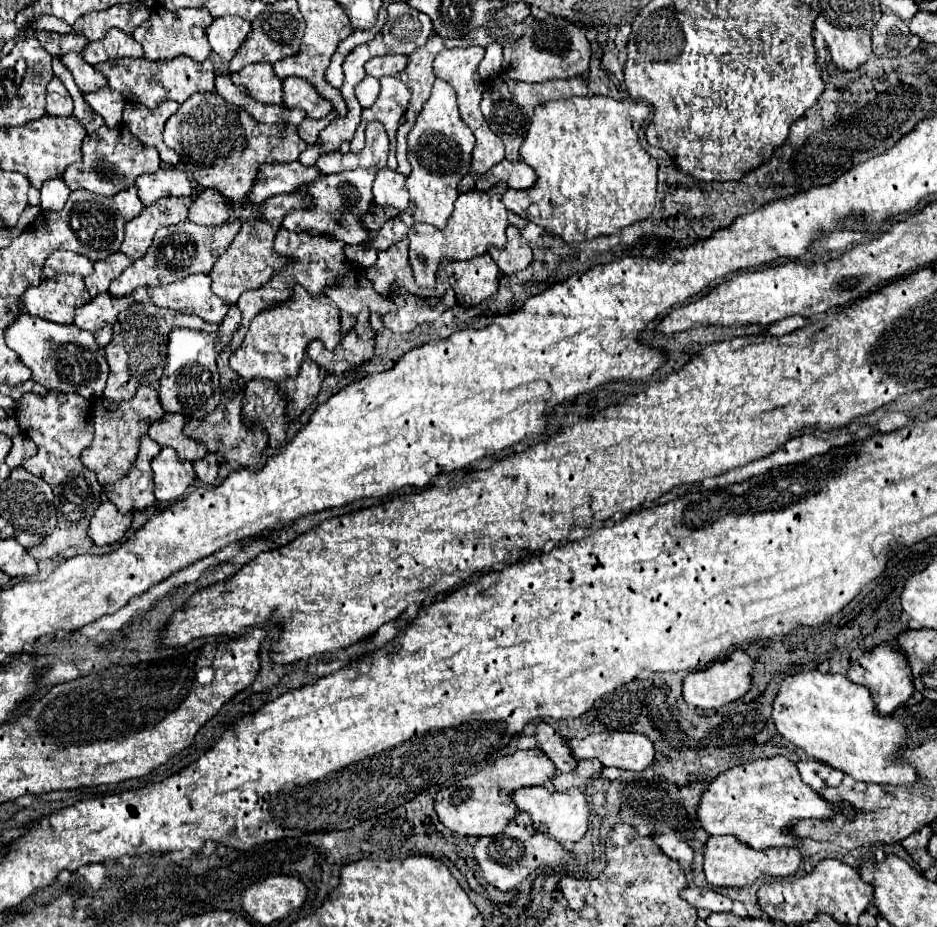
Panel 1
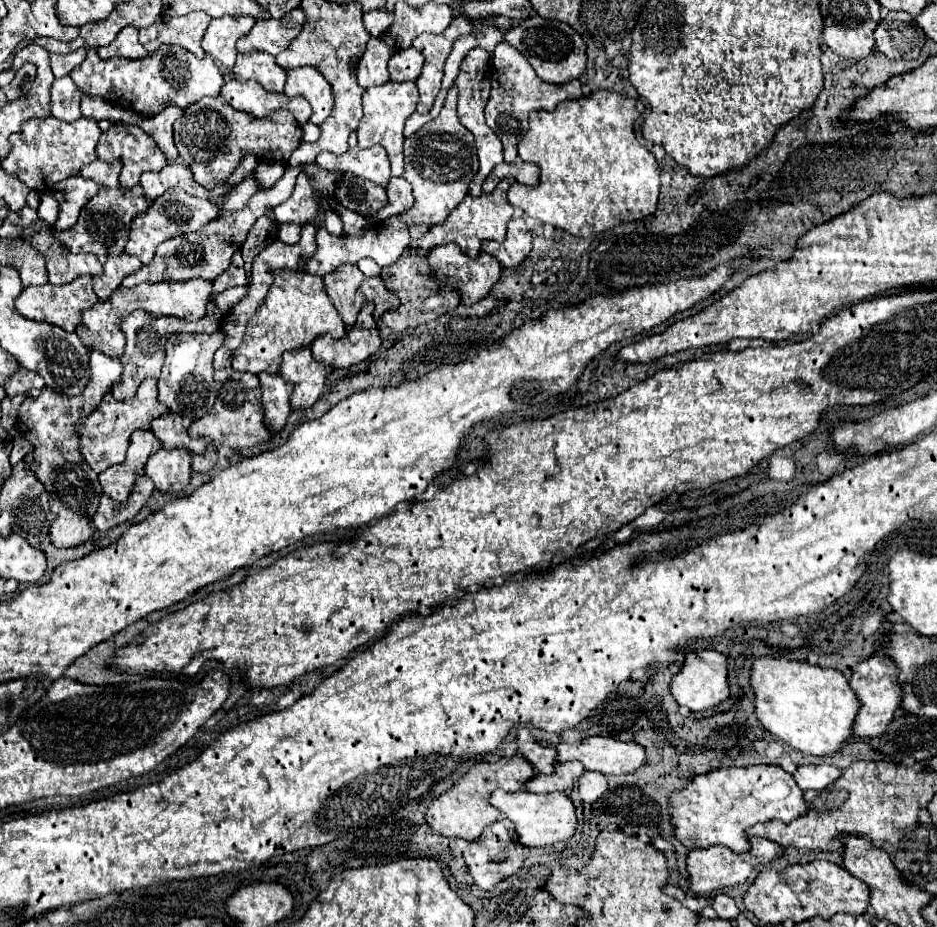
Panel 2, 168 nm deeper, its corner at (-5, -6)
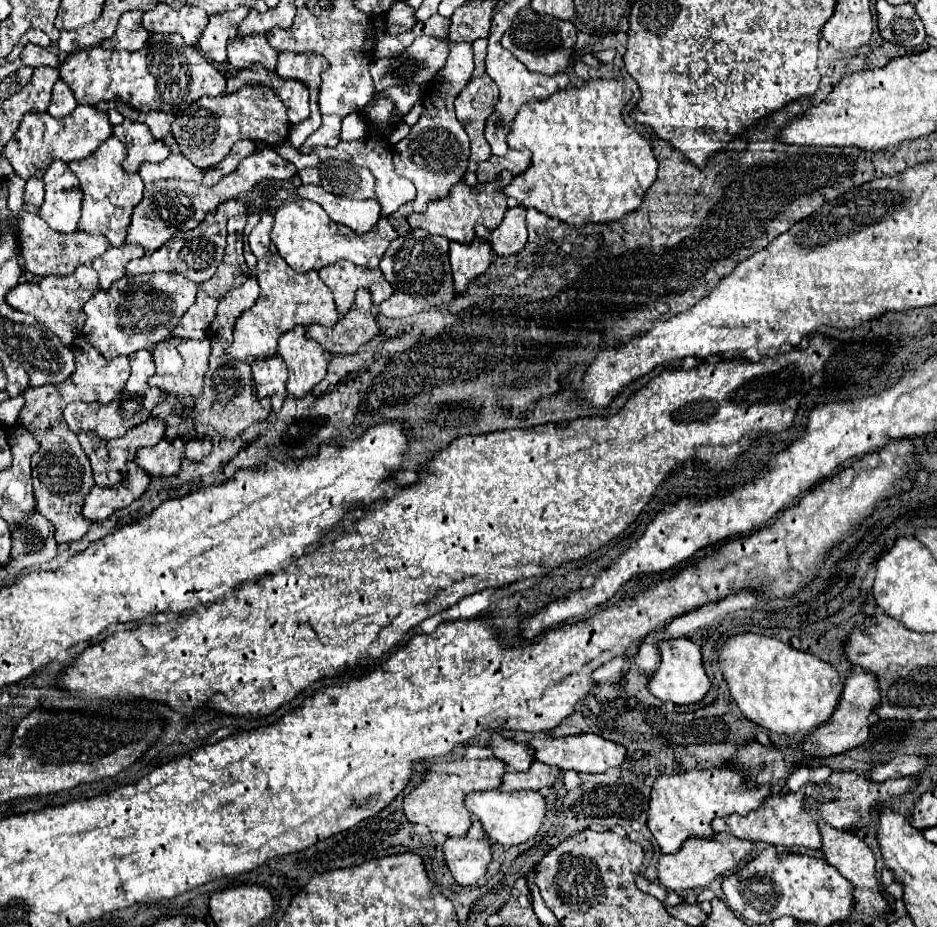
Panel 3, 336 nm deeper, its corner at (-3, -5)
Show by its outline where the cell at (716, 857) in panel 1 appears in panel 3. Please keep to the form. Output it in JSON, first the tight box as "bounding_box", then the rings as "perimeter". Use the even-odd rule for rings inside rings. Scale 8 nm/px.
{"bounding_box":[657,834,753,890],"perimeter":[[[715,834],[715,838],[689,838],[679,852],[661,856],[657,866],[657,878],[659,882],[669,890],[687,890],[687,888],[705,888],[715,880],[715,876],[723,876],[733,870],[733,866],[741,864],[753,844],[749,840],[739,840],[729,834]]]}

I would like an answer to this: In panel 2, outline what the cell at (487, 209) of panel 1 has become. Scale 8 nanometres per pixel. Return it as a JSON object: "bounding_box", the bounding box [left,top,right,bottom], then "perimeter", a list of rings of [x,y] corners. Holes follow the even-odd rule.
{"bounding_box":[409,179,513,257],"perimeter":[[[503,179],[499,183],[499,187],[489,193],[489,195],[467,195],[463,199],[463,203],[447,217],[447,221],[443,225],[411,225],[409,233],[413,239],[413,245],[417,245],[419,249],[433,249],[437,245],[447,245],[447,243],[455,243],[459,245],[459,249],[467,255],[467,257],[477,257],[481,253],[481,245],[483,241],[501,241],[505,239],[505,231],[507,231],[507,223],[513,217],[513,207],[507,201],[507,189],[511,187],[513,179]]]}

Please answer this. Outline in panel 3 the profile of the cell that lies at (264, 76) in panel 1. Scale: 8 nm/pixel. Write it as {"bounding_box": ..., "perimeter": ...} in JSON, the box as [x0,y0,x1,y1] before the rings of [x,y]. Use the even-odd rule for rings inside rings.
{"bounding_box":[227,34,277,70],"perimeter":[[[251,34],[243,38],[231,38],[227,42],[227,60],[237,68],[247,68],[251,64],[263,64],[269,70],[277,66],[277,50],[271,50],[265,34]]]}

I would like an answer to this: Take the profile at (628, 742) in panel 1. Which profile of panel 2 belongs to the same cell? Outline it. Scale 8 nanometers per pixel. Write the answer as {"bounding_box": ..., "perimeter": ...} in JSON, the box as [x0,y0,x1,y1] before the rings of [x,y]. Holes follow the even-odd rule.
{"bounding_box":[557,737,647,775],"perimeter":[[[589,737],[589,739],[577,741],[577,743],[559,743],[557,751],[559,751],[559,757],[557,757],[559,763],[581,761],[587,771],[599,771],[603,775],[629,775],[647,763],[645,747],[641,747],[633,741],[623,743],[613,737]]]}

